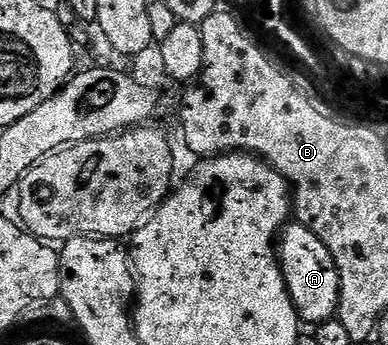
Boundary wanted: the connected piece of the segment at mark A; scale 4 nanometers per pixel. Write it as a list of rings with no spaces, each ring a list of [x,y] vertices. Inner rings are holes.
[[[289,223],[280,231],[276,256],[280,259],[280,270],[301,322],[305,326],[315,327],[333,320],[340,306],[340,276],[338,263],[334,263],[334,255],[330,255],[326,243],[322,243],[310,227]]]

